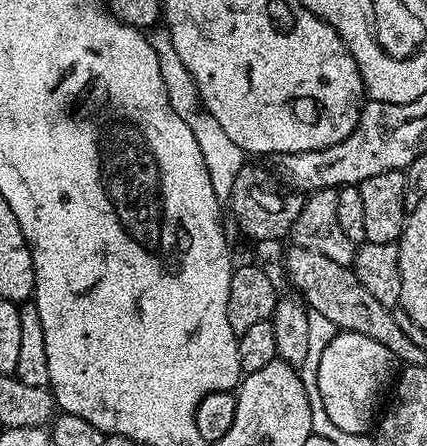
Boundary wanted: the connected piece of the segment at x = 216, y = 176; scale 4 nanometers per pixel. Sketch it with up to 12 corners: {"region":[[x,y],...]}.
{"region":[[168,28],[147,32],[174,113],[190,125],[208,186],[227,201],[246,153],[204,108]]}

